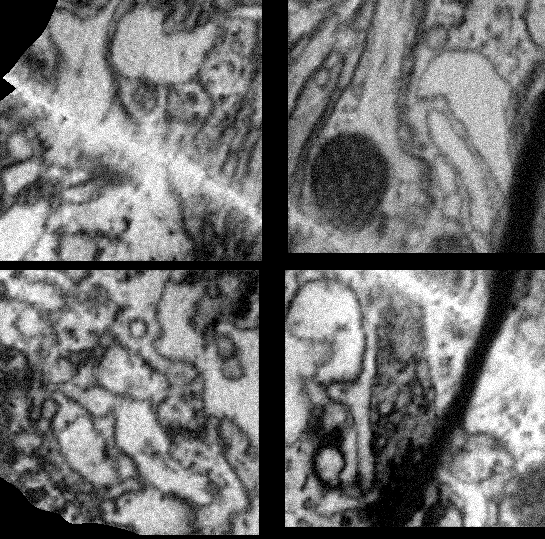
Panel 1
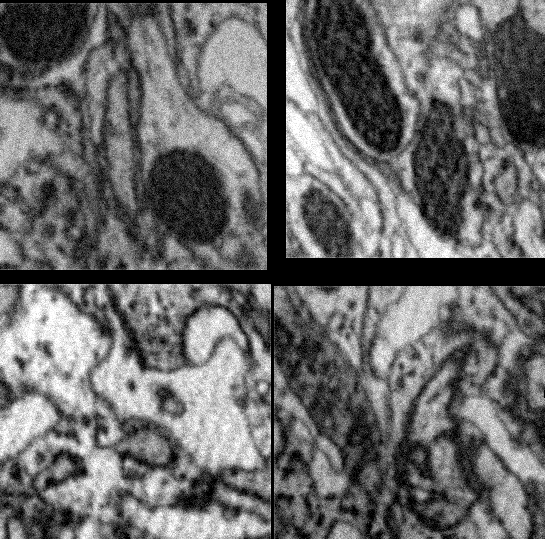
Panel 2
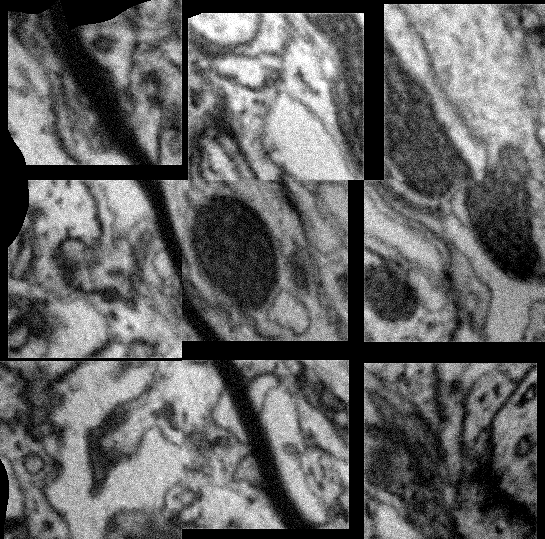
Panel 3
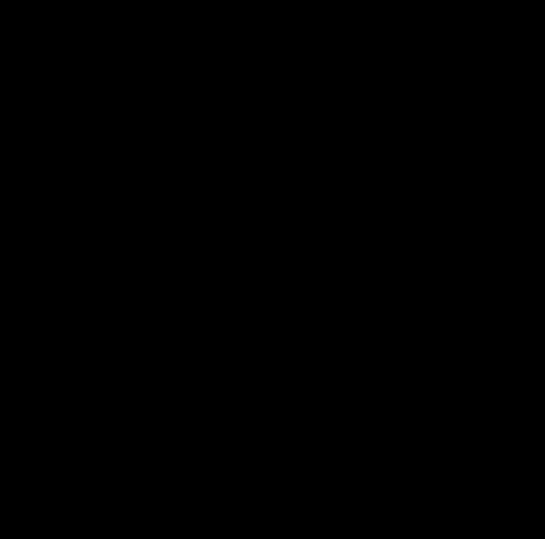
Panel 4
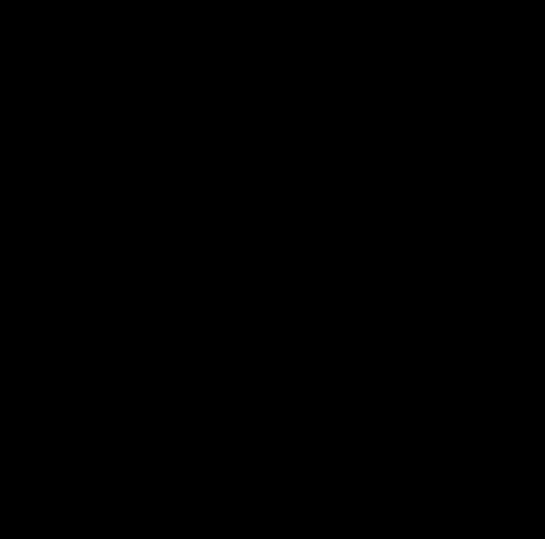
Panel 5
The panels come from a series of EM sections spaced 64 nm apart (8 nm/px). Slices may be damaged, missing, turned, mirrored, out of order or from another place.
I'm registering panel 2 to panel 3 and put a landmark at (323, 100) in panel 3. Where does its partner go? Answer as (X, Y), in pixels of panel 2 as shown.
(291, 14)

